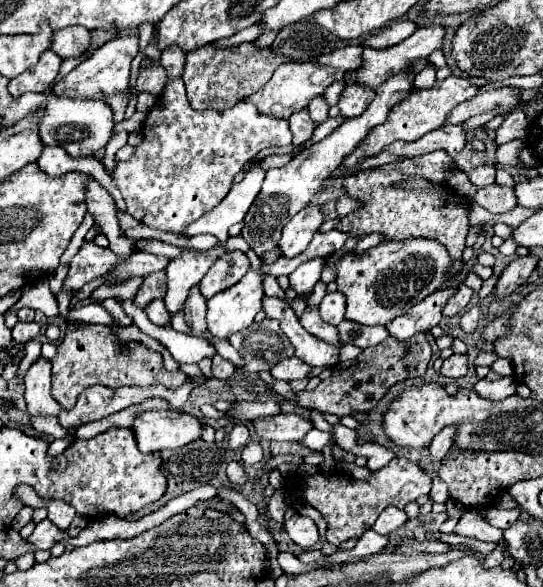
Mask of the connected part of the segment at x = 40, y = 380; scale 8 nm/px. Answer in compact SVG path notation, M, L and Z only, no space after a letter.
M38 358L26 372L24 384L26 384L26 406L28 414L32 416L58 416L60 404L50 394L50 360Z

